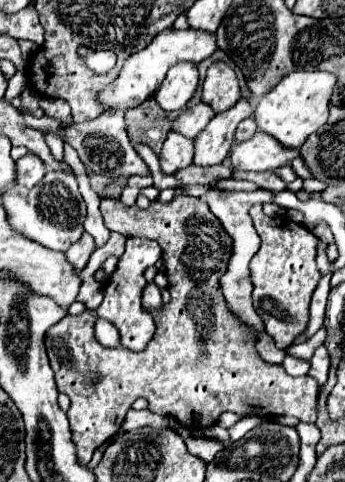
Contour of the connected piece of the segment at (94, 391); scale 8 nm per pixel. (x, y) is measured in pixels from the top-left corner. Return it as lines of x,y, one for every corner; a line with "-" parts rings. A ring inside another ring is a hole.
181,195
173,197
173,201
165,205
153,201
147,209
139,209
137,205
125,207
117,199
103,197
101,213
107,229
111,231
117,231
125,237
135,235
159,241
163,249
165,273
169,279
171,303
165,304
161,315
153,315
157,331
141,353
125,353
125,347
103,347
95,339
95,321
98,318
95,310
85,309
77,317
67,315
63,317
63,321
59,321
47,331
45,345
49,361
55,371
57,389
61,389
71,399
67,417
71,423
73,443
77,445
77,457
83,465
91,461
95,449
99,449
107,439
111,439
119,431
127,409
137,397
145,397
153,413
157,415
169,413
191,429
213,425
223,411
233,411
239,417
291,415
297,417
299,421
315,423
319,383
311,375
291,377
285,373
281,365
271,365
263,361
255,349
255,337
251,337
247,325
243,325
235,317
235,313
227,311
219,277
227,271
227,261
231,257
231,237
225,233
223,225
219,225
219,219
211,215
211,209
203,199

